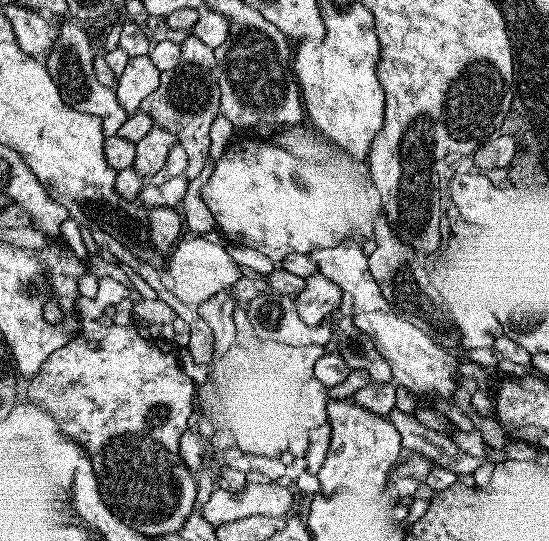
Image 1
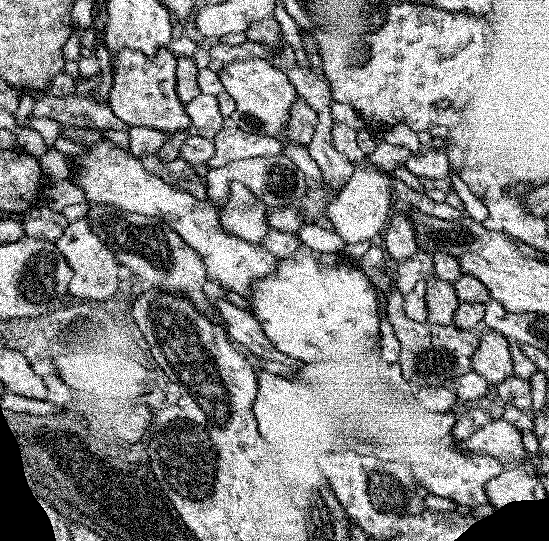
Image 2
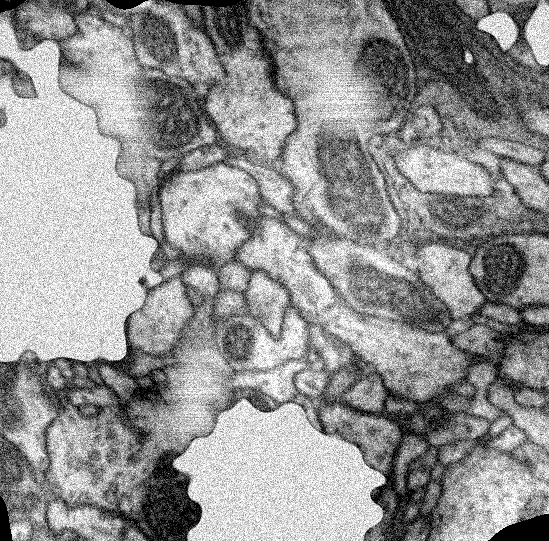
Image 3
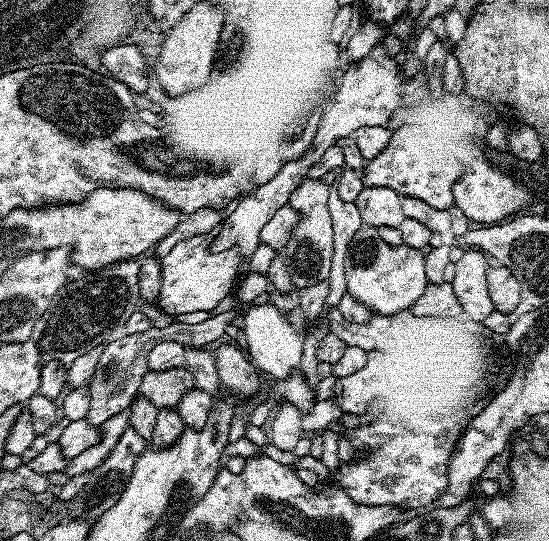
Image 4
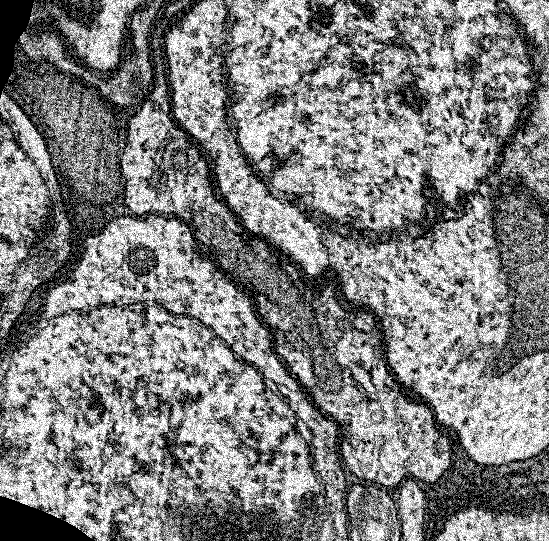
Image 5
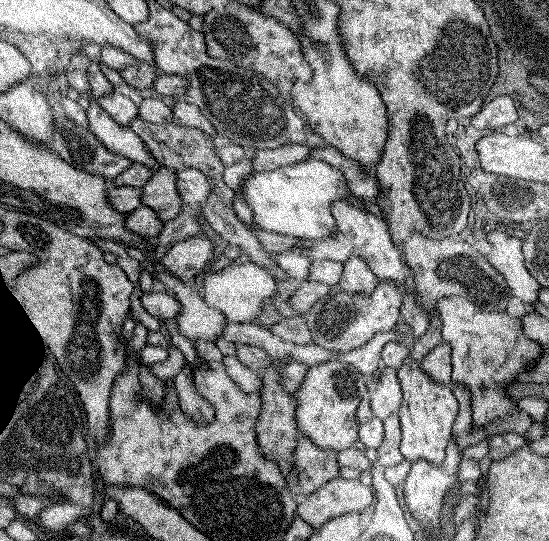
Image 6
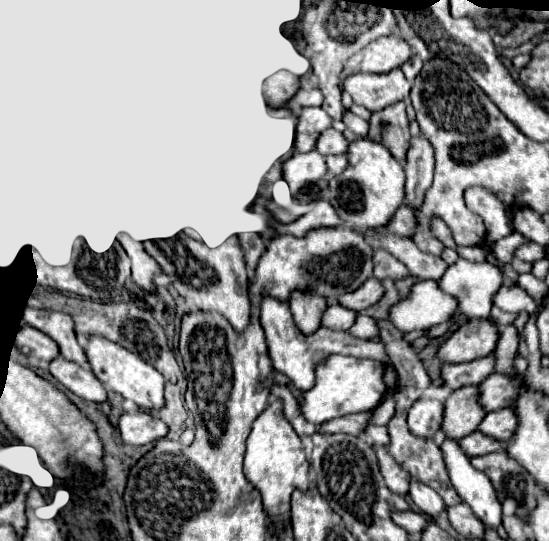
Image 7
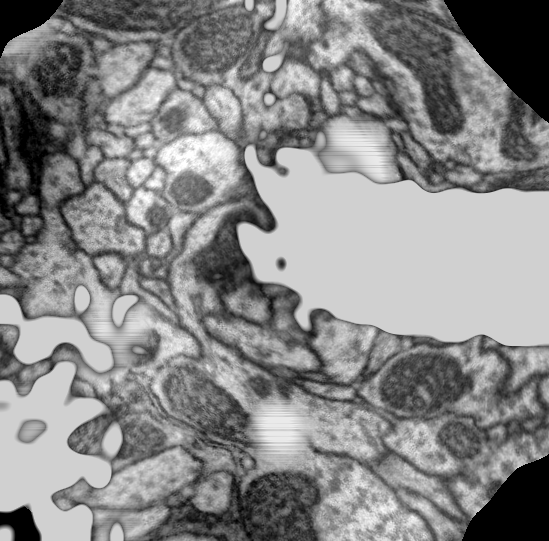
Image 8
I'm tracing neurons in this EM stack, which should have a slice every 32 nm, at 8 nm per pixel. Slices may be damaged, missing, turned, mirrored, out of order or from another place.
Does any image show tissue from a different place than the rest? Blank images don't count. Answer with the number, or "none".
5

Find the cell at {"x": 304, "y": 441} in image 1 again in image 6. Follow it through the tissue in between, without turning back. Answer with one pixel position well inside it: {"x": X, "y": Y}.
{"x": 371, "y": 432}

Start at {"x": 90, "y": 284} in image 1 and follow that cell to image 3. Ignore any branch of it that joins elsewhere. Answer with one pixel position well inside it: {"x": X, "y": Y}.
{"x": 62, "y": 362}

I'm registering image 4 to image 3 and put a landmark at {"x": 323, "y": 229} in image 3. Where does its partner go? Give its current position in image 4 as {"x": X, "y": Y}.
{"x": 242, "y": 176}

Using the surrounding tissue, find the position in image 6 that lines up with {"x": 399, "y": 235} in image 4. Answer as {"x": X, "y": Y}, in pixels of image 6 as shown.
{"x": 367, "y": 418}

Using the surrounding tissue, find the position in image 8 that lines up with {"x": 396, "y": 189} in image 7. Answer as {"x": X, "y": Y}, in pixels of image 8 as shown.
{"x": 221, "y": 149}

